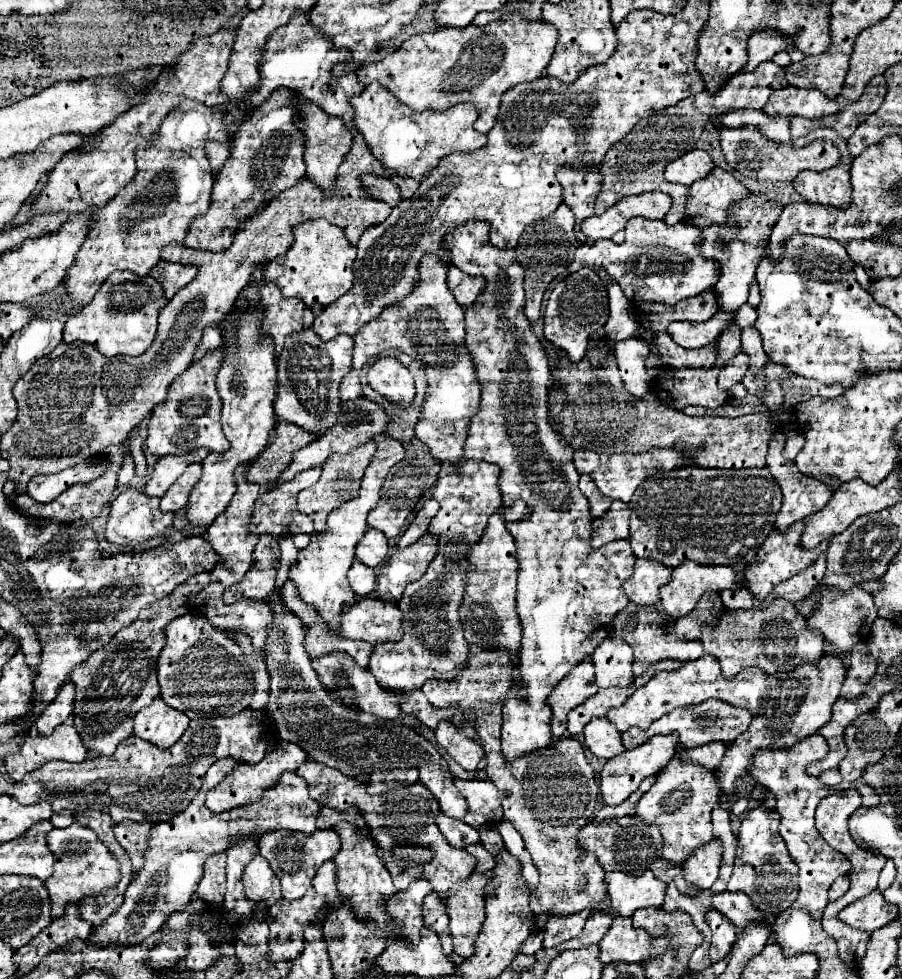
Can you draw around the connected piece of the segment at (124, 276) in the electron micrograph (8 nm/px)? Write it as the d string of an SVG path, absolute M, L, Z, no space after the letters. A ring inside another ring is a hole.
M131 271L111 273L99 287L93 301L83 307L77 315L65 321L65 343L89 343L105 357L115 355L141 355L155 339L157 331L157 313L165 305L163 291L159 283L147 275L139 279Z

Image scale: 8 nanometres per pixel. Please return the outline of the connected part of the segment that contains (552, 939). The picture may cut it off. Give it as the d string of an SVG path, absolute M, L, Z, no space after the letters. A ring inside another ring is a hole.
M591 907L573 913L573 915L555 915L547 921L547 929L545 929L545 939L543 939L543 947L557 947L559 943L573 939L581 933L587 917L591 915Z

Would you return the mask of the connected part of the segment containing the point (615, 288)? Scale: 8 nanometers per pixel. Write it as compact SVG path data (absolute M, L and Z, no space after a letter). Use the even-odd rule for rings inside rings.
M599 269L597 274L606 285L609 291L609 319L605 323L605 337L609 341L623 341L631 335L635 335L637 329L643 329L637 321L635 315L631 313L631 303L627 303L627 297L619 289L619 285L609 279L606 271Z

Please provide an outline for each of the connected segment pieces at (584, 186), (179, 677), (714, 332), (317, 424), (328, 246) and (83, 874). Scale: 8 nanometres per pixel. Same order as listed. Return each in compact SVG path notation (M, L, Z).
M563 167L557 171L557 181L563 187L563 203L573 211L575 216L575 237L578 243L586 243L587 237L580 229L581 222L594 215L594 204L603 177L597 167L577 171L573 167Z
M181 615L165 627L165 647L157 659L157 675L161 699L183 711L189 719L203 715L237 715L249 707L253 695L253 673L245 663L237 643L227 639L227 633L215 629L205 617Z
M717 311L711 319L703 323L687 323L687 321L675 321L669 325L667 333L669 337L685 347L685 349L699 349L709 345L727 325L733 323L733 315L727 311Z
M311 327L287 335L283 353L277 359L275 415L307 431L317 431L317 435L333 427L339 417L339 381L351 371L351 343L353 337L349 335L323 341Z
M313 219L295 225L295 241L285 255L269 261L263 283L277 283L283 295L301 297L307 305L331 305L353 287L355 247L347 241L343 231L325 219Z
M73 823L65 829L51 829L45 839L49 851L55 855L53 875L44 882L49 893L53 919L61 917L65 905L71 901L77 903L85 895L101 893L105 889L115 887L115 883L119 883L119 865L115 863L115 857L107 851L107 847L99 841L95 831L79 823Z

